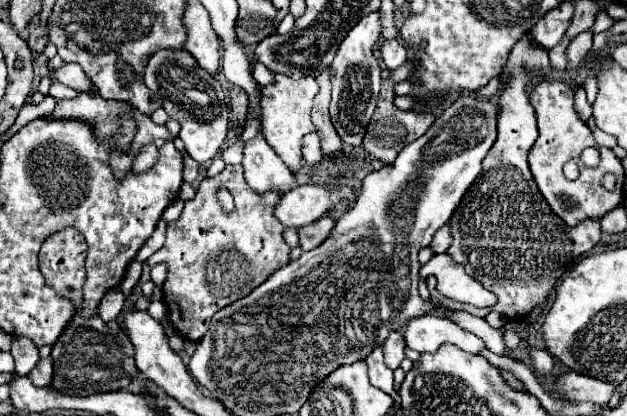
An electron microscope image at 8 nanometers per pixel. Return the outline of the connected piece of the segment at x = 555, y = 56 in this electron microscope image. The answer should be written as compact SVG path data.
M560 43L558 47L554 47L549 51L550 64L554 71L558 73L564 73L566 71L566 43Z

